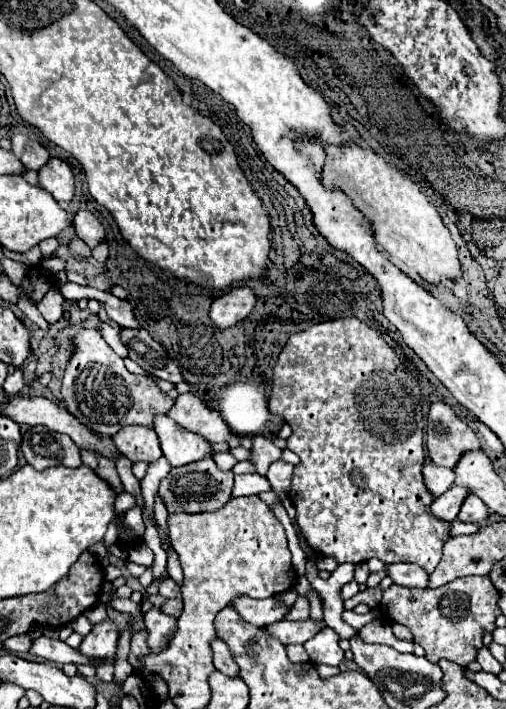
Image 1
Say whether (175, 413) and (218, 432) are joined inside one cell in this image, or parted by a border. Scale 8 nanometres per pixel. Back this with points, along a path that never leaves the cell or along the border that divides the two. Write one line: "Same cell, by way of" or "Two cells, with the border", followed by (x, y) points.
Same cell, by way of (193, 418)

